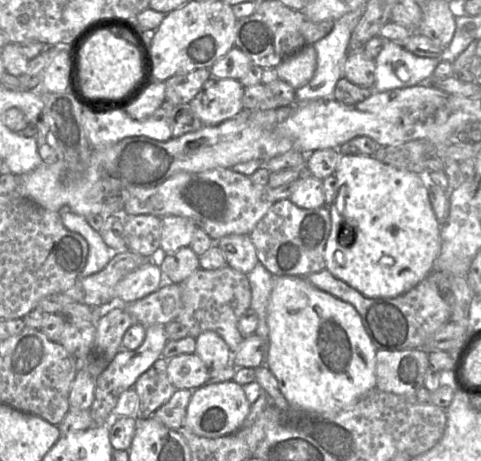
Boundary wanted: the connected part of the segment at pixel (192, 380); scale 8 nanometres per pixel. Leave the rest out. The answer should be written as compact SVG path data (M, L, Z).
M180 354L167 360L167 374L177 389L195 390L205 385L210 369L196 354Z

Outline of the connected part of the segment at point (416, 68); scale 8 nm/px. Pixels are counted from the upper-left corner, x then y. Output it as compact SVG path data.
M392 40L384 41L374 60L376 71L373 89L378 92L419 85L433 76L440 62L440 59L417 56Z

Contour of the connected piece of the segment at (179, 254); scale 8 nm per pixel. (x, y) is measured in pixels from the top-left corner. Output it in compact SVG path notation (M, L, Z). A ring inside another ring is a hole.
M189 246L180 248L174 253L160 255L158 264L165 282L171 283L182 282L200 268L199 256Z

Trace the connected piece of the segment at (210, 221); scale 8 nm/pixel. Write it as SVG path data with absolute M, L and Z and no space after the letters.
M215 168L202 172L178 172L161 184L152 188L128 188L120 193L123 196L125 215L151 214L158 217L169 215L184 216L202 228L213 241L231 234L250 235L257 223L273 205L266 199L266 191L257 189L249 176L234 171L232 168Z

